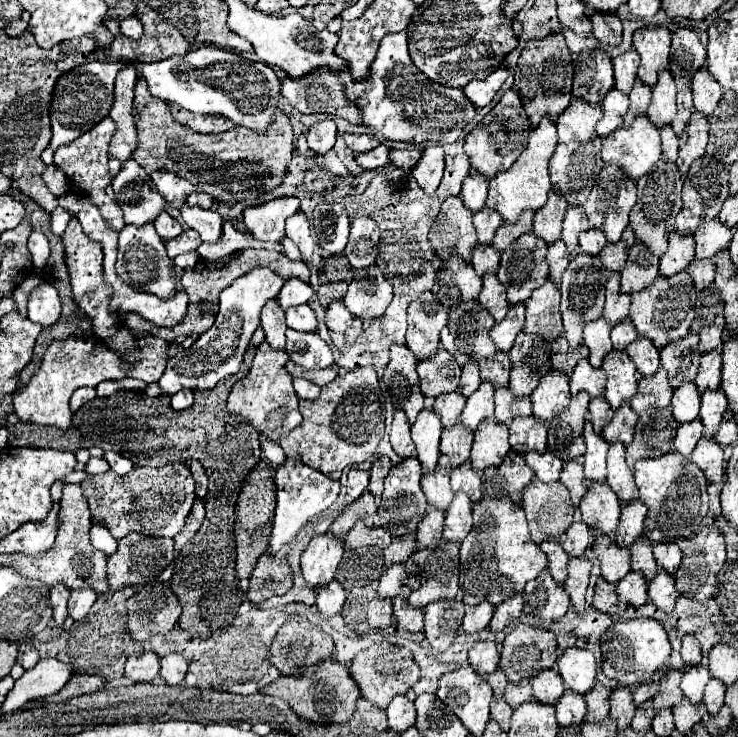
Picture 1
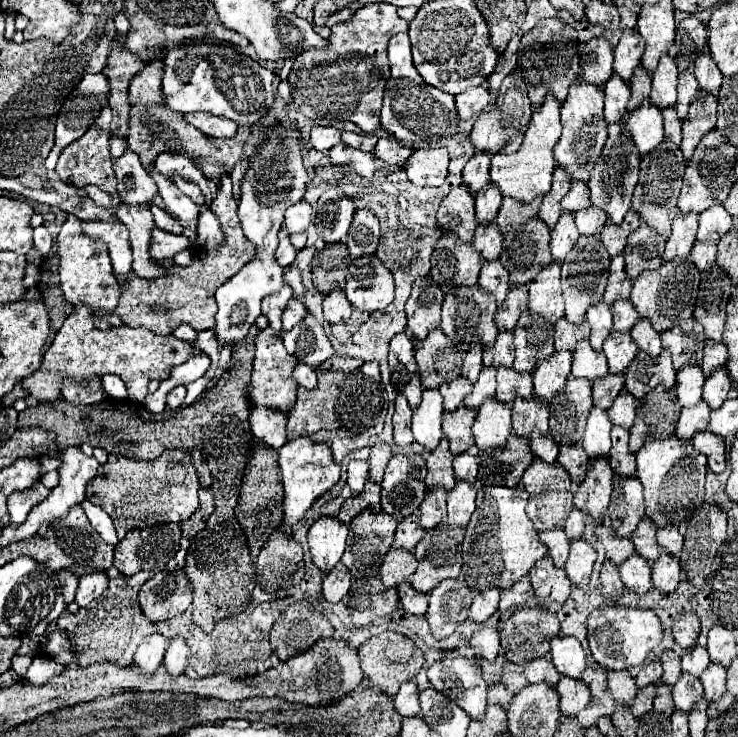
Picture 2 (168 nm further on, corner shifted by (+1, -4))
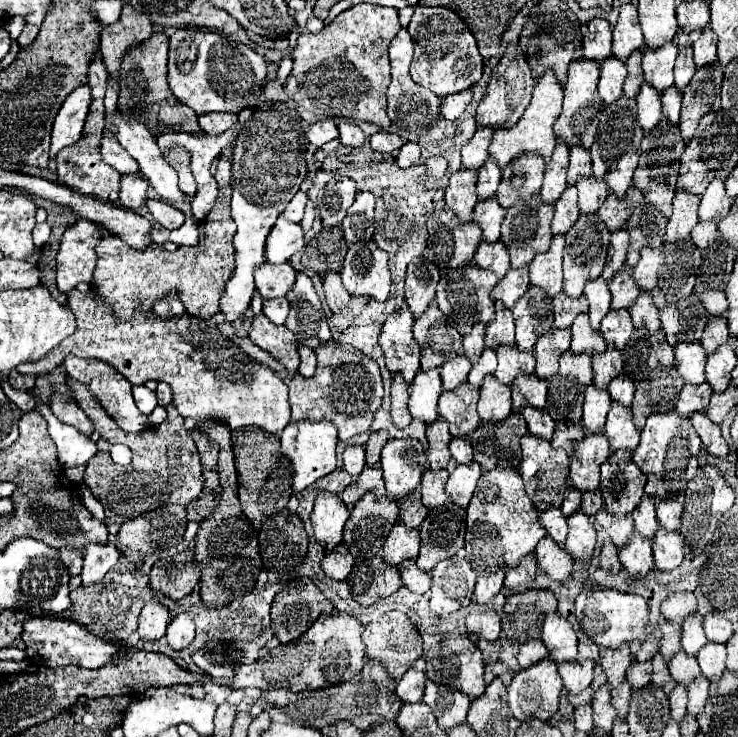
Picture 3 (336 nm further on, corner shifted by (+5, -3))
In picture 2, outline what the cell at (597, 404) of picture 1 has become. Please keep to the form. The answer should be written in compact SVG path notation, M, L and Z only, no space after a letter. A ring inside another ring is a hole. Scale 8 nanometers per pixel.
M622 373L620 375L610 375L606 379L600 379L600 381L592 383L592 401L594 401L594 405L608 411L622 387L624 387L624 375Z

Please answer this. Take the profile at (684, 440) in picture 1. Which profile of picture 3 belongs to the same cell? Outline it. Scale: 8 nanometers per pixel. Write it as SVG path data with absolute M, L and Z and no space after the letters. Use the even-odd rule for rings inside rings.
M706 382L684 384L678 404L676 404L676 410L680 416L692 416L694 412L706 412L710 396L712 396L712 388Z

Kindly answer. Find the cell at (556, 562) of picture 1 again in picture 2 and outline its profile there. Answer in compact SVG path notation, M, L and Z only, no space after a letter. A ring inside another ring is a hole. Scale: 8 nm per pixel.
M562 529L542 531L540 541L548 547L548 555L552 557L554 567L564 567L568 559L568 549L570 549L570 541L566 539L566 533Z

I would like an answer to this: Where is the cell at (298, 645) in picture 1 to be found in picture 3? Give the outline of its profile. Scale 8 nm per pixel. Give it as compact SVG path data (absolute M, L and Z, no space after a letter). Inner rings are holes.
M312 582L284 590L272 602L272 632L282 644L288 644L306 632L320 614L330 616L332 610L332 602Z

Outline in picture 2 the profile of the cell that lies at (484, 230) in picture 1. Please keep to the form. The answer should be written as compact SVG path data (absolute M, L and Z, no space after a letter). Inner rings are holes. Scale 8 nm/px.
M488 185L484 191L476 195L476 219L480 225L490 225L500 209L502 195L494 185Z

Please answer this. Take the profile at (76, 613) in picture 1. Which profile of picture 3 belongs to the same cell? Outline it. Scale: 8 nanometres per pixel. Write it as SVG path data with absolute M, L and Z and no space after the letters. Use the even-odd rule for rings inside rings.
M88 544L84 550L84 568L82 568L82 584L94 584L106 576L106 572L118 562L120 552L116 544Z

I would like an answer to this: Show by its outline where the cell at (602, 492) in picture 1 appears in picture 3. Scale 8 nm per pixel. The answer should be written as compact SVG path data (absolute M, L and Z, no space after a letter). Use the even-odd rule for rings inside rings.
M604 432L584 434L584 440L578 442L578 448L570 458L572 486L578 488L580 492L596 490L600 482L600 466L608 454L610 454L610 448Z

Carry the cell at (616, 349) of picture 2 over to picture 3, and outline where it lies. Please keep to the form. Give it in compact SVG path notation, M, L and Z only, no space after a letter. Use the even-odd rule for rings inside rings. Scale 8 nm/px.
M608 312L602 320L600 332L608 344L614 344L616 348L624 348L626 342L630 340L630 334L634 332L630 312Z

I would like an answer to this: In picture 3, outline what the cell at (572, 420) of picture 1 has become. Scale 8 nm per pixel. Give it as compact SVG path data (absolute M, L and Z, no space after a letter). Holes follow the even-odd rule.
M566 350L560 356L558 376L550 378L548 412L554 422L578 424L582 418L584 390L592 382L592 356L574 356Z

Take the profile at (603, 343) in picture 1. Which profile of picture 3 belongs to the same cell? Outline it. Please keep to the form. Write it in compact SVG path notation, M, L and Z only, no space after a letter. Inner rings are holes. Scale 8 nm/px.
M598 278L598 280L588 280L586 282L586 288L584 288L584 294L590 302L590 310L588 310L588 316L590 316L590 324L592 328L600 328L600 320L606 316L606 312L610 310L610 290L608 290L608 284Z

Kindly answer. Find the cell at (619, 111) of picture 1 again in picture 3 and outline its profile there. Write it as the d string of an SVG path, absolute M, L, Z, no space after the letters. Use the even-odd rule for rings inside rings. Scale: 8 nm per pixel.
M614 56L600 64L598 92L606 104L612 104L614 100L620 98L624 78L626 78L626 64L620 60L614 60Z

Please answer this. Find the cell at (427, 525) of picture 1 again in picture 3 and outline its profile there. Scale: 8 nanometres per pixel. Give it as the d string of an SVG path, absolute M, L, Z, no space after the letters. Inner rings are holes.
M426 470L422 474L422 486L420 486L420 494L422 494L422 502L426 508L436 508L442 506L446 502L446 490L444 484L448 480L448 470Z

